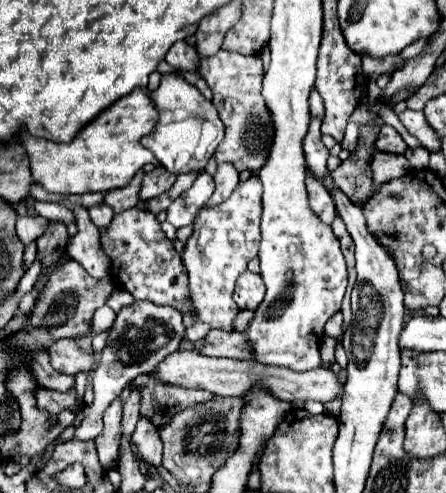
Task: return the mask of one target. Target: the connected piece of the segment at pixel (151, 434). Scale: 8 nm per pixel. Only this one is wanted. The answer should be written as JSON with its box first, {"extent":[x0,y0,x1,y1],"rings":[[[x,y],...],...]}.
{"extent":[131,418,163,466],"rings":[[[141,418],[137,422],[135,431],[131,436],[131,442],[135,444],[137,452],[141,454],[141,458],[145,462],[149,462],[151,466],[159,466],[161,464],[161,454],[163,454],[163,442],[159,438],[157,426],[151,424],[151,420]]]}

